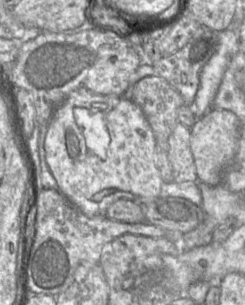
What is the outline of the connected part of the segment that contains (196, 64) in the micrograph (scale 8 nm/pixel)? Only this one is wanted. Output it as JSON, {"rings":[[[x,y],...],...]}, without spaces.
{"rings":[[[200,27],[176,52],[151,63],[155,75],[165,79],[190,106],[199,85],[199,73],[217,49],[217,32]]]}

